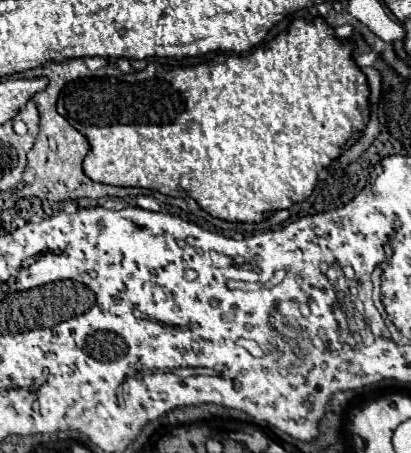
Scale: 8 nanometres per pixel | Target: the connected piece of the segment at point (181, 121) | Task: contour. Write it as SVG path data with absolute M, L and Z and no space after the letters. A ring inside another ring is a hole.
M296 18L290 28L278 34L268 44L262 44L244 54L218 54L208 62L200 62L194 66L164 66L164 64L148 64L142 72L122 74L122 76L104 76L104 78L82 78L68 84L62 92L62 102L66 108L68 122L86 136L90 144L90 152L84 158L84 174L100 184L110 186L136 186L148 188L172 198L194 198L202 210L208 214L222 218L226 222L260 222L272 216L276 210L290 208L296 202L306 200L314 186L318 172L326 168L332 160L342 156L362 134L370 110L368 110L368 84L360 68L352 60L352 44L340 42L334 36L334 30L322 18Z

